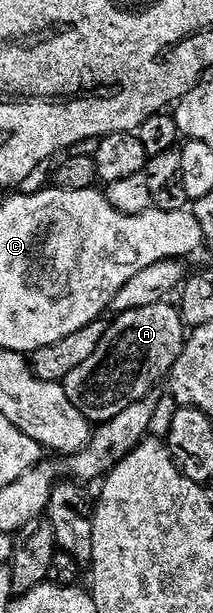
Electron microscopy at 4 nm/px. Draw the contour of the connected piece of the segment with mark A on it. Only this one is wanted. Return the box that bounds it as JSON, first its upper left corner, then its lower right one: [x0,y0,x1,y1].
[62,300,186,422]

